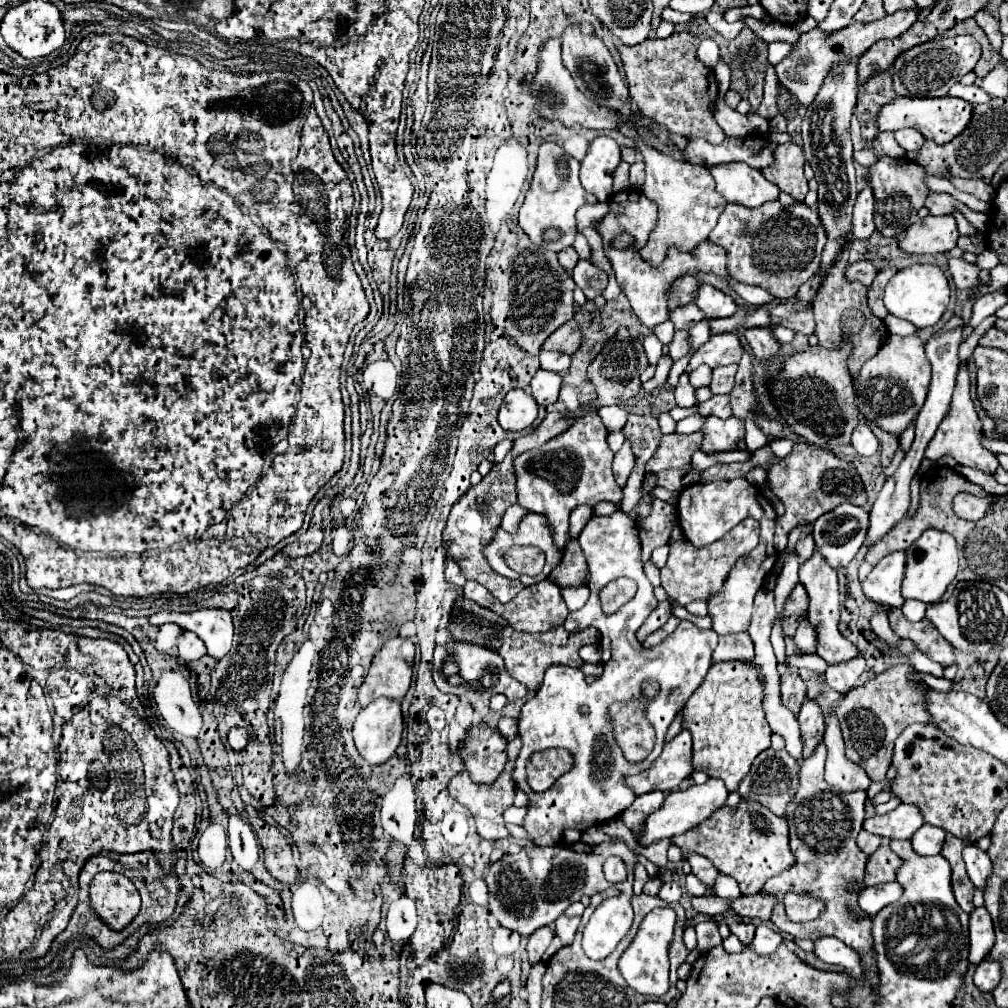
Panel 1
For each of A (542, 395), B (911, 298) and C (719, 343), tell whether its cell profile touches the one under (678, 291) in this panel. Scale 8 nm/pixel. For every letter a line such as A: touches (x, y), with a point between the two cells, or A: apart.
A: apart
B: apart
C: apart

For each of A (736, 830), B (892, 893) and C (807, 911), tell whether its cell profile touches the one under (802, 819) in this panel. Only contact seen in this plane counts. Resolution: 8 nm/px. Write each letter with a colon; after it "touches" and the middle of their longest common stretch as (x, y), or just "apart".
A: touches (789, 850)
B: touches (860, 906)
C: touches (809, 894)

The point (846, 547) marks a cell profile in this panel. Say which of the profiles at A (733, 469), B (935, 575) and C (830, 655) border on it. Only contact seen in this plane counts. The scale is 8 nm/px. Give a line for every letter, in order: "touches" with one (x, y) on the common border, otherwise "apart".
A: touches (836, 507)
B: apart
C: touches (825, 559)

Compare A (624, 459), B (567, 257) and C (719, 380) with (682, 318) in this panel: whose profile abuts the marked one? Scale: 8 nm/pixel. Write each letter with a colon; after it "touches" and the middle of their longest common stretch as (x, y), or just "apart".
A: apart
B: apart
C: apart

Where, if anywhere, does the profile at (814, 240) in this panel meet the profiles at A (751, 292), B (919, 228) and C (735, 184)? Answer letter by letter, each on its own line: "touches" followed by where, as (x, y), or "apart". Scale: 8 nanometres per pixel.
A: touches (755, 285)
B: apart
C: touches (752, 207)

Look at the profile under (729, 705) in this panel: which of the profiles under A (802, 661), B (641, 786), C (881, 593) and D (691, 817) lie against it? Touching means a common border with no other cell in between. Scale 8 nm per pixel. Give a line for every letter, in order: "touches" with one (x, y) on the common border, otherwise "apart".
A: apart
B: touches (691, 747)
C: apart
D: touches (722, 781)

